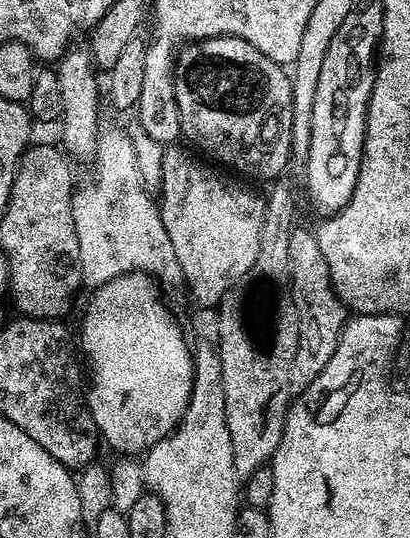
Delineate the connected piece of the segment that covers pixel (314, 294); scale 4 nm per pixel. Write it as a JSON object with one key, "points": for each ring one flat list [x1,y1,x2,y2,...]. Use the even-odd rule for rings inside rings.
{"points":[[303,225,293,227,290,233,290,283,300,291,291,292,292,303,296,306,296,316,300,322,300,340,296,358,292,360,290,383,293,388,303,389,312,386,312,382,326,369,326,361,334,357,334,349,340,340,340,328,346,322,344,302,332,290,332,281,328,278,328,262,322,257,320,242,316,240,316,231,307,231]]}

